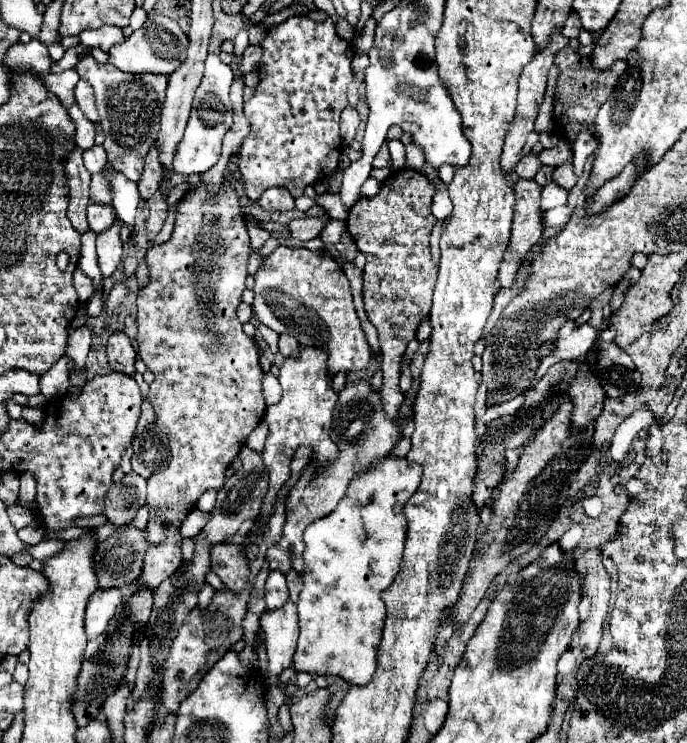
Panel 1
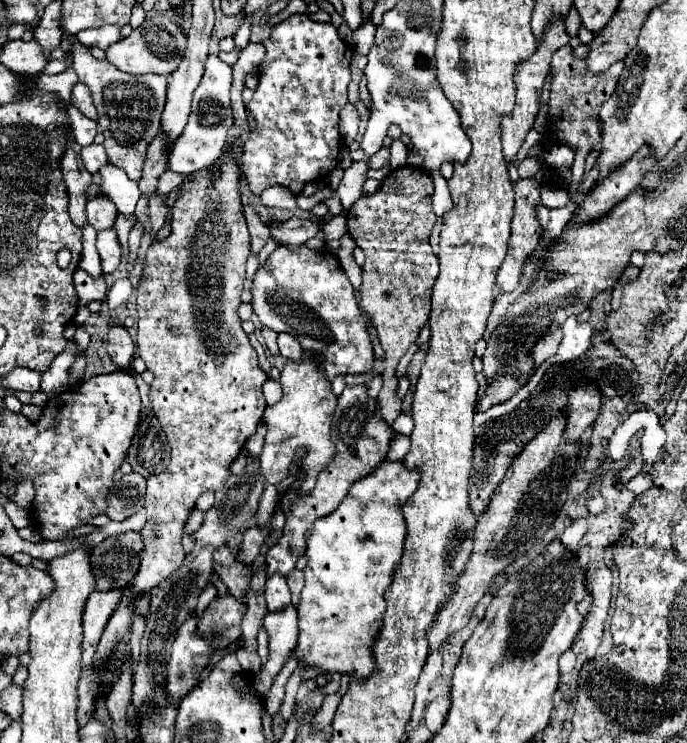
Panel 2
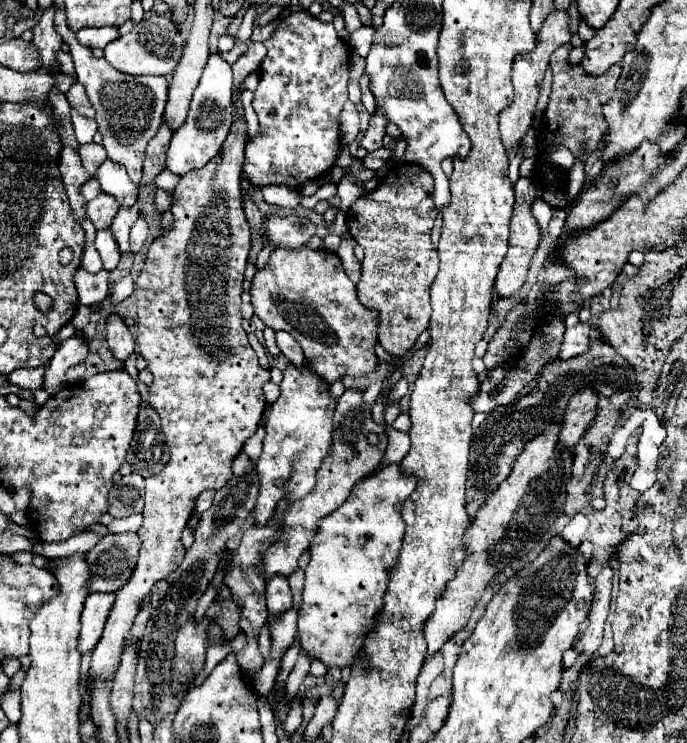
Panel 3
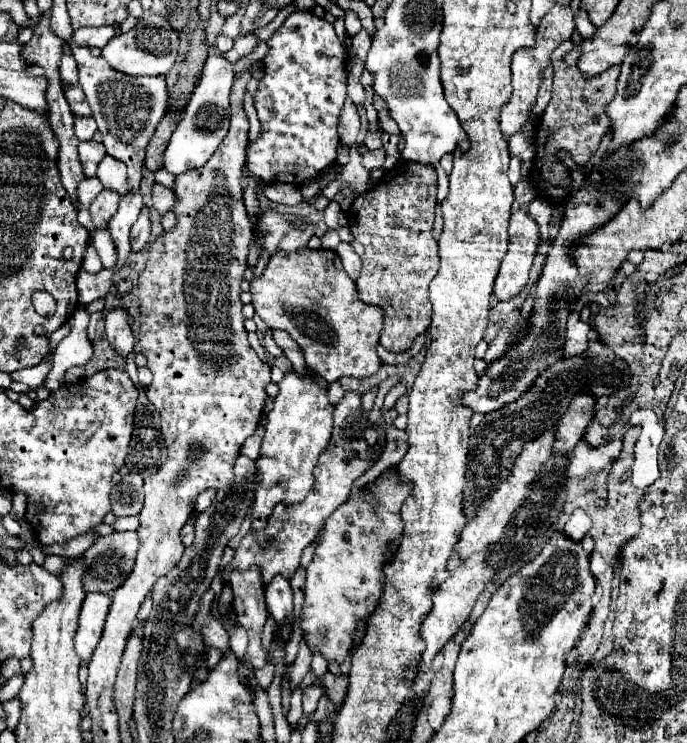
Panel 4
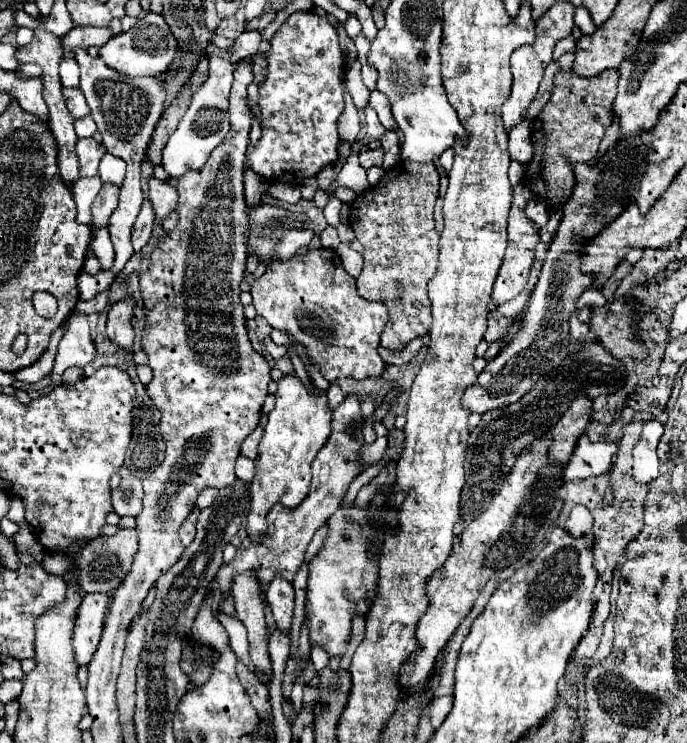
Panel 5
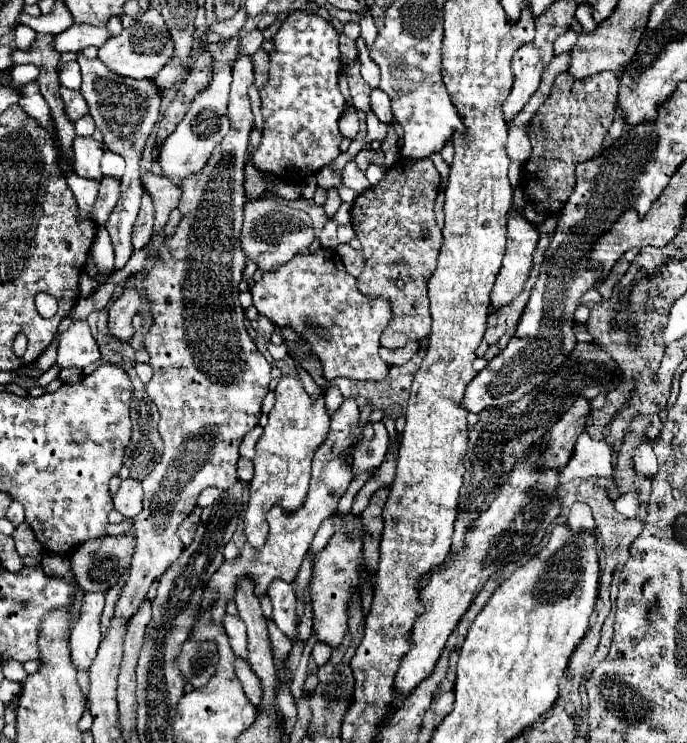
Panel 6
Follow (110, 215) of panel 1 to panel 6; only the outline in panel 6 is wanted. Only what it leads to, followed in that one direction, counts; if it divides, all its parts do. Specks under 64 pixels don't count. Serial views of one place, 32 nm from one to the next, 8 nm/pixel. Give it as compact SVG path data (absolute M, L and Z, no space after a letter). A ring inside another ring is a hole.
M104 178L100 182L98 198L92 206L92 220L96 226L106 226L108 216L118 202L118 196L120 196L120 182L114 178Z

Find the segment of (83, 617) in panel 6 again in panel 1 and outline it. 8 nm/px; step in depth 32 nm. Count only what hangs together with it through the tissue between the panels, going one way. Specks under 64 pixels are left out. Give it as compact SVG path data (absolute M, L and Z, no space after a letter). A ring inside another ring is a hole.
M118 588L110 590L96 590L90 596L88 608L86 608L86 636L88 640L94 640L104 634L110 618L114 618L114 612L118 612L118 606L122 606L124 594Z

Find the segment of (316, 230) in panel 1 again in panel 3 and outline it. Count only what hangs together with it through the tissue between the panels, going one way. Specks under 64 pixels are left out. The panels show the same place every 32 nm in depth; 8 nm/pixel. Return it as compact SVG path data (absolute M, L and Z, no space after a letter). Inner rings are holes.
M270 216L266 220L266 226L268 242L272 242L276 248L300 248L316 234L316 226L310 220L298 216Z

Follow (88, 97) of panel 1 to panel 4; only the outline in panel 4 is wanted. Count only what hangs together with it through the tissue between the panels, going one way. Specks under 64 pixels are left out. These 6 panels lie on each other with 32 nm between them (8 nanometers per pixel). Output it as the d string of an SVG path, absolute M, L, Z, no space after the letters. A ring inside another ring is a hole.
M70 86L64 94L66 94L66 100L68 100L68 104L76 116L92 116L92 110L90 110L86 96L84 96L80 86Z

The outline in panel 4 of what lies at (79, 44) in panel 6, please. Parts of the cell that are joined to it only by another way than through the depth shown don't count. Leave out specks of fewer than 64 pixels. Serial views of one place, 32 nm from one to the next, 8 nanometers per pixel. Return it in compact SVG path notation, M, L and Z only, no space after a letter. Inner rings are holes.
M104 26L104 28L82 28L74 32L74 40L80 46L86 48L104 48L112 38L116 36L116 30L112 26Z

